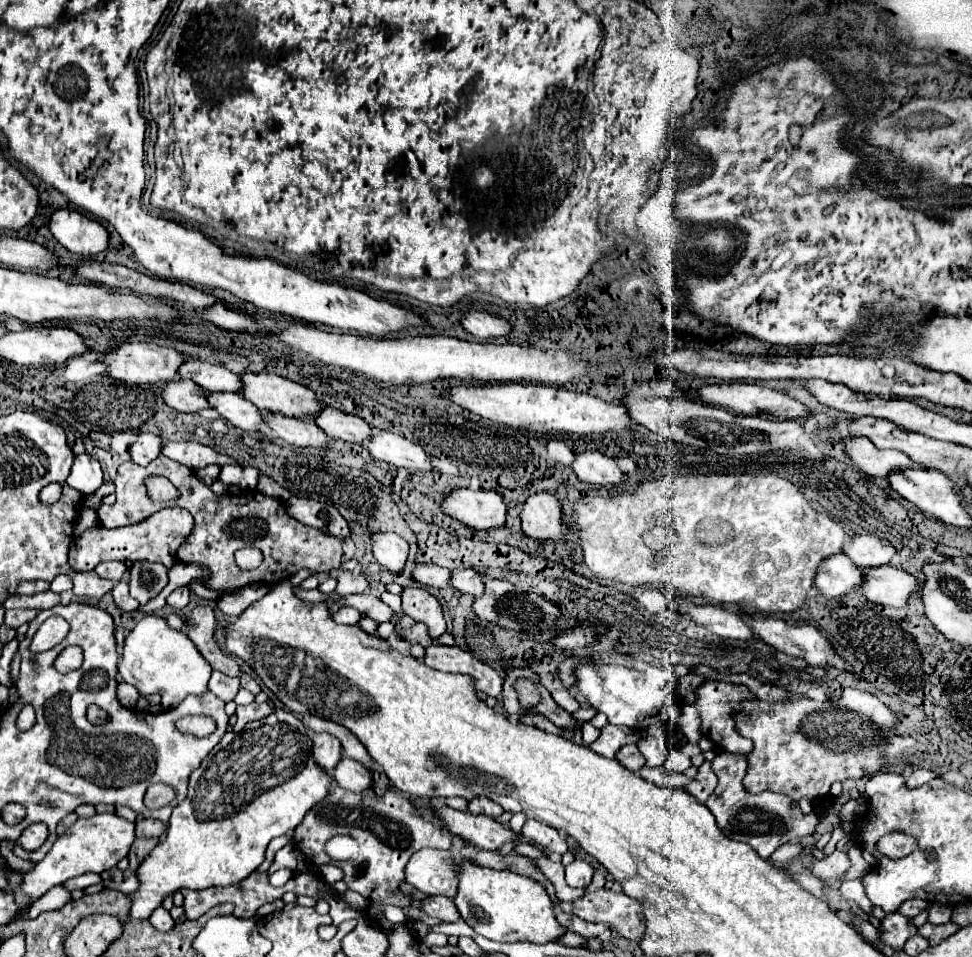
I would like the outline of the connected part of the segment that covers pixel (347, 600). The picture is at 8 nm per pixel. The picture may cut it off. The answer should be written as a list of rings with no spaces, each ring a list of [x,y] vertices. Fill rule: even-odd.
[[[357,593],[357,595],[339,597],[339,599],[329,599],[329,601],[325,601],[325,605],[329,609],[355,607],[355,609],[361,611],[361,615],[367,615],[367,617],[371,617],[377,623],[389,621],[389,617],[391,617],[391,609],[379,597],[373,597],[369,593]]]

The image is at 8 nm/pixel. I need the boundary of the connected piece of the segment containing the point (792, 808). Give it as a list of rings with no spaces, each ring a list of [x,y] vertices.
[[[719,753],[711,761],[711,769],[717,773],[717,787],[711,797],[705,801],[707,809],[715,815],[717,827],[733,841],[741,841],[751,845],[761,859],[769,859],[771,853],[789,841],[799,841],[805,835],[811,835],[817,825],[815,813],[803,813],[793,801],[781,793],[763,791],[759,795],[749,793],[743,787],[743,777],[747,773],[747,757],[735,753]]]

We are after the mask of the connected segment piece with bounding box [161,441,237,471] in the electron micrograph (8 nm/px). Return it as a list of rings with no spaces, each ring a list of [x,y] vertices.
[[[163,441],[161,453],[173,461],[179,461],[181,465],[185,465],[193,471],[199,471],[211,463],[221,465],[221,467],[237,463],[235,459],[221,455],[221,453],[213,451],[211,447],[205,447],[205,445],[195,443],[195,441]]]

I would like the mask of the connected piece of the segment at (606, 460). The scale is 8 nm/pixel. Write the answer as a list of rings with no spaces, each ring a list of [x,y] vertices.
[[[597,451],[593,453],[579,453],[571,465],[575,475],[581,481],[595,483],[599,487],[613,487],[623,481],[621,469],[615,465],[615,461],[607,455],[601,455]]]

